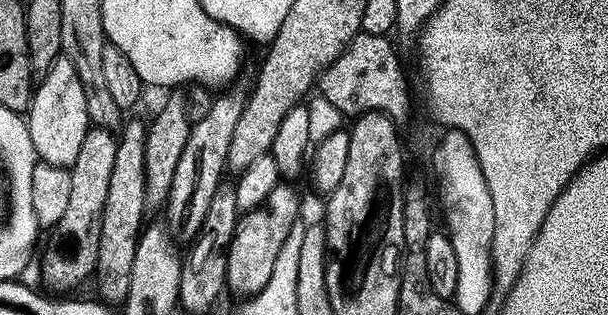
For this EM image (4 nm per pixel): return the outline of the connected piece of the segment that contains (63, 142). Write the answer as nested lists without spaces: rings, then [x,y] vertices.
[[[62,54],[50,66],[48,73],[35,85],[32,102],[26,113],[30,142],[37,157],[43,163],[59,168],[71,169],[78,150],[82,147],[82,138],[86,138],[90,121],[86,114],[86,94],[82,94],[82,82],[70,63],[70,58]]]

